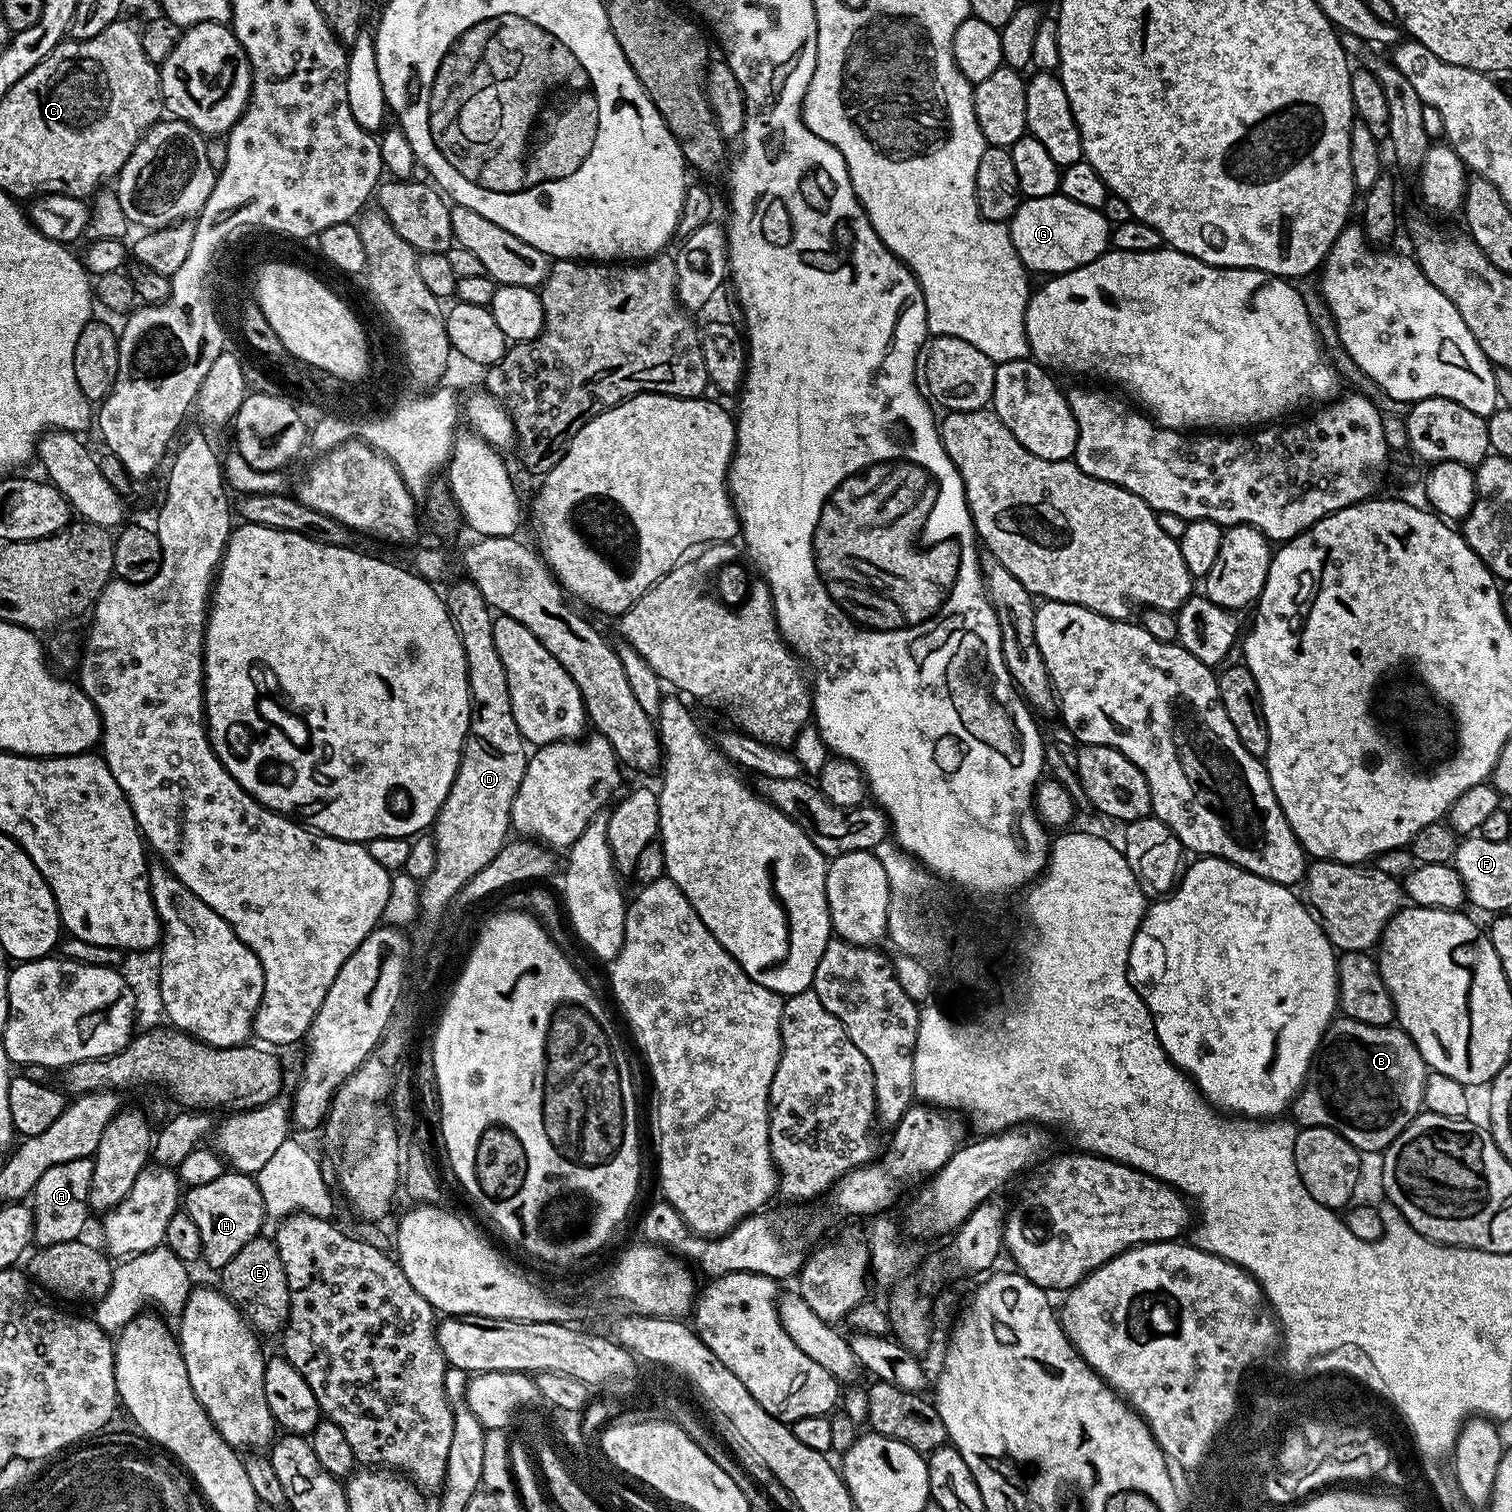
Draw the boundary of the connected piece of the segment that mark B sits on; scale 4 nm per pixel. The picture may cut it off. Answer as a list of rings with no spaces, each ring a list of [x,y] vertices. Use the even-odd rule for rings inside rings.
[[[1347,1018],[1333,1019],[1316,1049],[1314,1067],[1309,1071],[1304,1087],[1290,1105],[1291,1119],[1300,1128],[1333,1128],[1362,1154],[1383,1153],[1424,1108],[1424,1087],[1429,1071],[1422,1054],[1418,1054],[1418,1046],[1414,1046],[1412,1039],[1398,1026],[1383,1028],[1366,1026],[1366,1022]]]

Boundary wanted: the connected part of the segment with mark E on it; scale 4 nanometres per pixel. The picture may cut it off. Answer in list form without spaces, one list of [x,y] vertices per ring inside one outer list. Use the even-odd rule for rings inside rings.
[[[261,1234],[253,1236],[252,1240],[242,1246],[242,1250],[238,1250],[238,1254],[234,1254],[234,1258],[230,1258],[222,1270],[222,1276],[223,1291],[242,1305],[257,1333],[279,1333],[285,1327],[288,1318],[288,1283],[275,1239]]]

